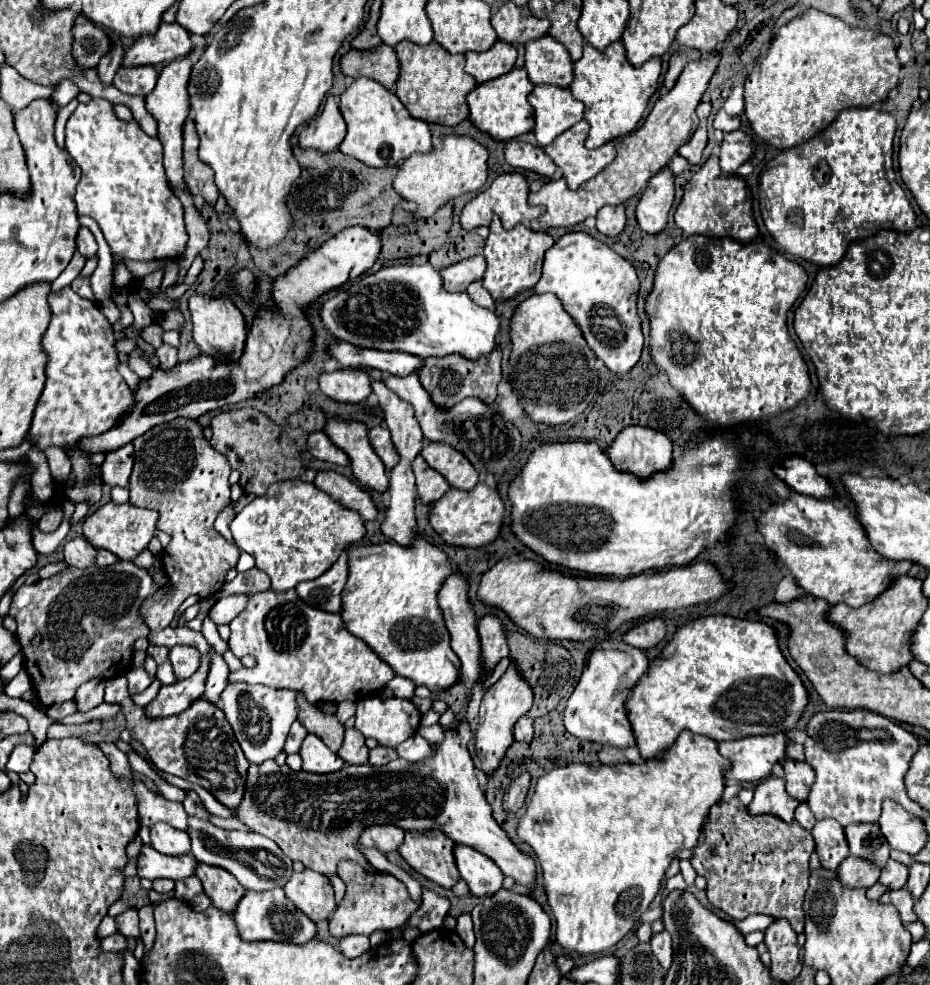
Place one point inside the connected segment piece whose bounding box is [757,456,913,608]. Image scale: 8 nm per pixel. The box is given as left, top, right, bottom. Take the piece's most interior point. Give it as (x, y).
(823, 545)

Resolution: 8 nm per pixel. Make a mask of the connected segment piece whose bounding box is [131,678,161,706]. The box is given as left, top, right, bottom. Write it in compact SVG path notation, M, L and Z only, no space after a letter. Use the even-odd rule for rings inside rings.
M155 678L147 690L143 690L141 694L133 694L131 698L133 698L133 700L137 700L137 704L139 704L139 706L147 706L151 700L155 700L155 696L157 696L159 688L161 688L161 682Z

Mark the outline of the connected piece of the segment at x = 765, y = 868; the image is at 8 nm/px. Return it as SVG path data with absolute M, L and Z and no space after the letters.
M733 798L709 810L705 834L707 842L693 850L691 864L697 874L707 878L709 902L735 920L743 920L751 914L769 914L773 918L787 918L797 934L803 932L809 858L815 850L811 832L801 828L795 820L787 824L771 814L753 816Z

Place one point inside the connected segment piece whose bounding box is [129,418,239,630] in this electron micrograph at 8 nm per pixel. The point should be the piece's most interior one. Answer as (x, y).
(176, 472)

